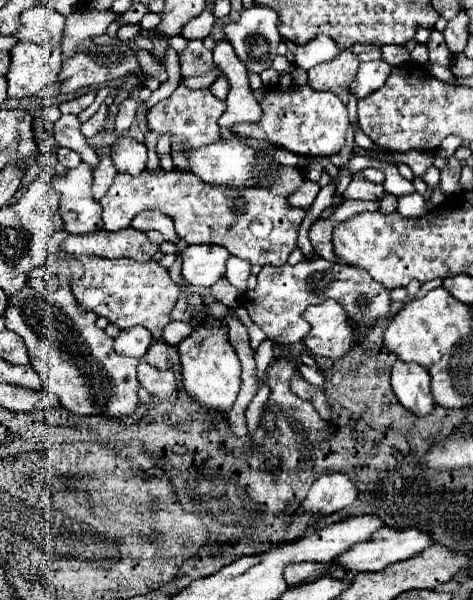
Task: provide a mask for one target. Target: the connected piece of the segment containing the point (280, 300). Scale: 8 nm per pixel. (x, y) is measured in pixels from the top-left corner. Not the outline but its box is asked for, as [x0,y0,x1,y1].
[240,259,390,343]

